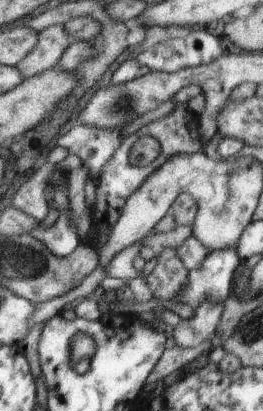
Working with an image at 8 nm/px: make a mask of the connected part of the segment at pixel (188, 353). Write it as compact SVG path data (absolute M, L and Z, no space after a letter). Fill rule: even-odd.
M207 339L193 348L183 348L176 344L173 348L165 349L154 369L149 373L147 382L153 383L163 380L175 371L183 369L189 363L197 361L200 357L205 357L211 348L212 342Z

